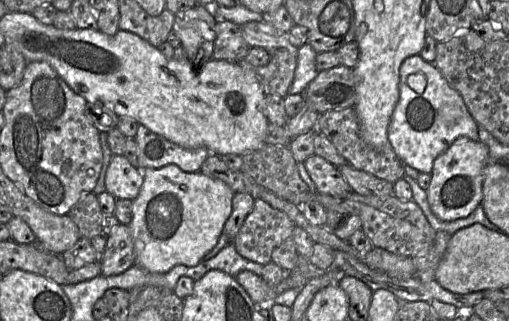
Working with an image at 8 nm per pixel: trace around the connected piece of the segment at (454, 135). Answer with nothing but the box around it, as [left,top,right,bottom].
[388,55,480,174]

